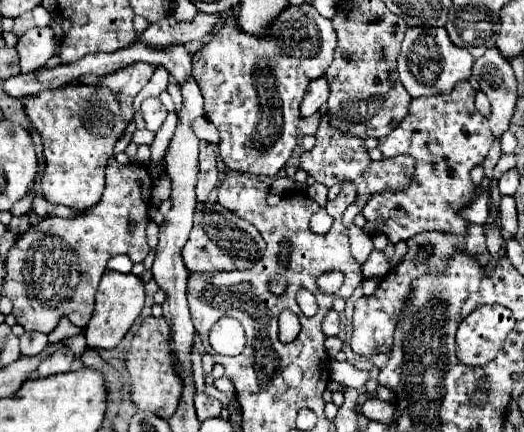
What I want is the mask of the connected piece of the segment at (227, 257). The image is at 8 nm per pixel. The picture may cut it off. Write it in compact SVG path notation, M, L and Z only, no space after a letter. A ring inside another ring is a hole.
M197 202L193 216L193 230L183 246L183 262L191 272L217 272L217 270L245 270L251 268L265 250L265 240L259 230L247 220L239 218L221 204Z

